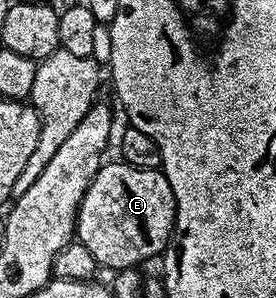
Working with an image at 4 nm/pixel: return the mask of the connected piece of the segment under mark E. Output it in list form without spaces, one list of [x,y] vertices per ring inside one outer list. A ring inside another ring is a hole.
[[[121,159],[107,160],[101,171],[86,188],[84,199],[78,208],[76,240],[92,251],[103,270],[117,271],[141,266],[141,261],[150,261],[154,256],[165,254],[174,235],[174,196],[168,179],[161,169],[141,169],[127,165]]]

